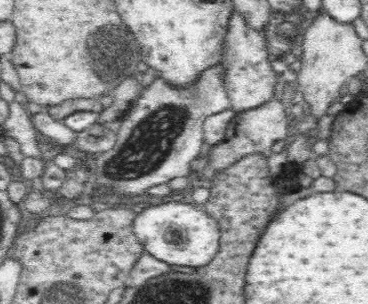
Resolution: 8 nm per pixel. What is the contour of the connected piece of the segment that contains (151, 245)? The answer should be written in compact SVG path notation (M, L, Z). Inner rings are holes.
M163 203L144 208L138 207L132 230L144 245L145 252L169 265L205 267L218 251L219 227L201 207L185 203Z

